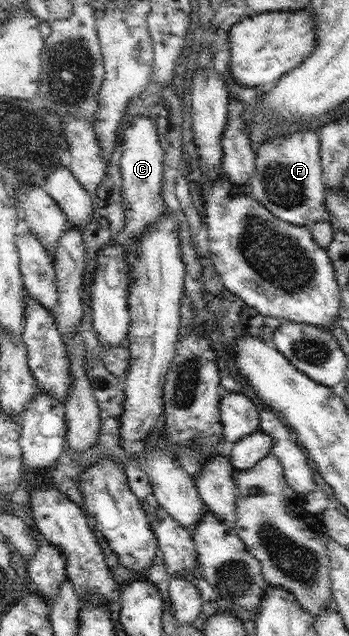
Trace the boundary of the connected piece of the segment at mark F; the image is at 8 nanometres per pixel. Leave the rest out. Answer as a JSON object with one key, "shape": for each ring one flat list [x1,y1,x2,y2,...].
{"shape":[[297,130,288,135,272,136,258,147,255,171,248,192,272,215,294,225,308,226,328,221,327,187,323,181,320,153,320,131]]}

